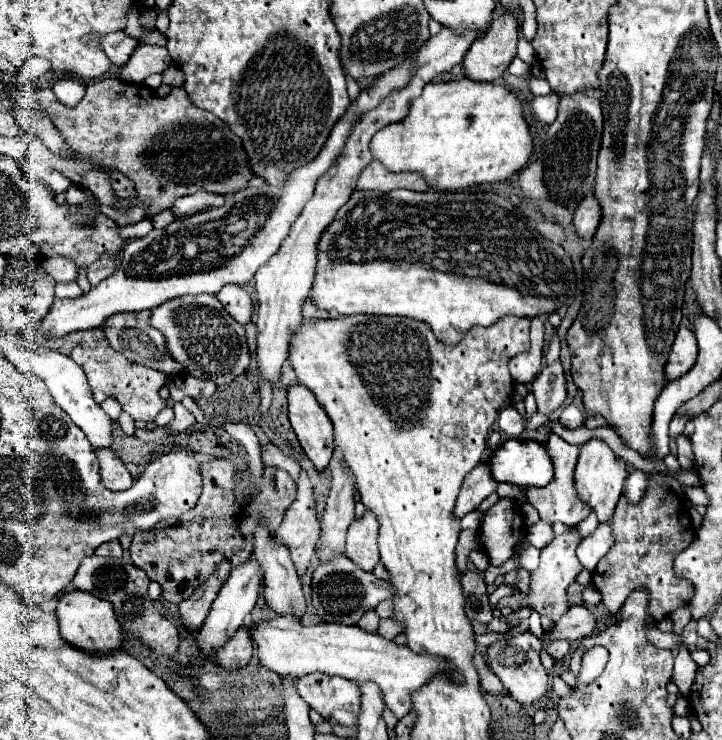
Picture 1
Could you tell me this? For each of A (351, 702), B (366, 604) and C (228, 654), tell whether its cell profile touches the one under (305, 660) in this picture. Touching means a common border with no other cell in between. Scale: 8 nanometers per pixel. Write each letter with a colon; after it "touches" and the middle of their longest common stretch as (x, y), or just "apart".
A: touches (328, 675)
B: touches (339, 623)
C: touches (252, 640)

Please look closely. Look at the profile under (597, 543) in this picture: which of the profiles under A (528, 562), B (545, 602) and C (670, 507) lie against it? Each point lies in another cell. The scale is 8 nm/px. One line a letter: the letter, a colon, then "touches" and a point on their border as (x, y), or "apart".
A: apart
B: touches (576, 554)
C: touches (609, 549)

